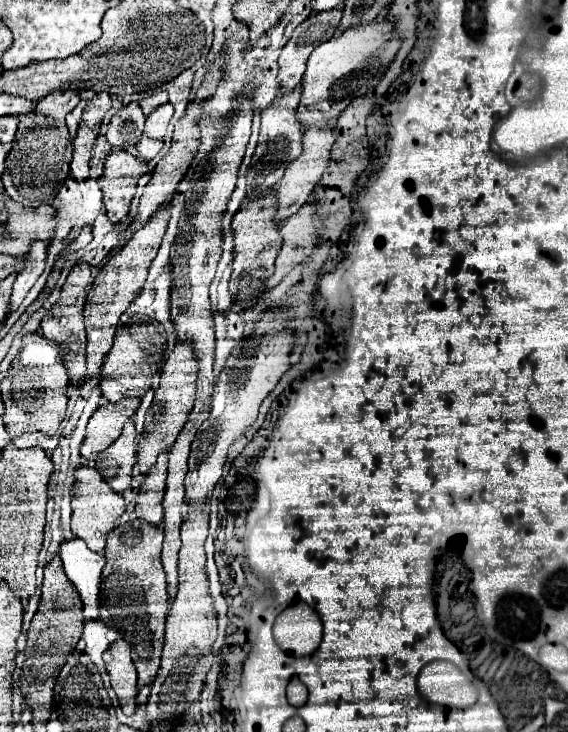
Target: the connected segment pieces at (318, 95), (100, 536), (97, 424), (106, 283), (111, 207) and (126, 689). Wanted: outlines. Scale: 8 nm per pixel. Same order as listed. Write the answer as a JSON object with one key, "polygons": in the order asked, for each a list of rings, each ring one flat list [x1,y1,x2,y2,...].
{"polygons":[[[386,16,378,18,380,20,358,24,358,28,346,28,332,40,314,48,302,80,304,92,298,108,298,120,304,128,310,128,312,124,334,124,354,98,364,96,378,86,402,46,402,40,394,36,394,20]],[[80,466,76,472,76,484,74,484,74,498,72,498,72,506,74,506,74,514,72,514,72,532,76,538,82,538,90,550,94,552,104,552,106,546,106,536,116,528,116,520,124,514,126,510,126,502,122,498,122,494,114,492,104,480,102,476,88,466]],[[124,398,120,402,100,406,88,422,86,442,80,448,82,458,96,460,96,456,104,452,122,434,126,420,130,420,136,414,138,406,140,398]],[[168,200,168,204,162,204,162,208,158,208,158,212,154,212,154,216,114,256,110,256,104,262,98,276,94,278,94,282,88,290,86,306,84,306,84,320,86,320,86,334,88,334,88,346,86,346,88,378,96,376,100,366,104,364,106,352,110,352,110,348,112,348,114,332,120,322,122,312,144,290,144,282,148,278,150,264,156,258,160,242,166,234,168,220,170,220,170,200]],[[116,150,106,156,104,174,98,184,104,192,104,206,110,222,118,224,128,216,138,180,144,174,148,174,148,164,126,150]],[[118,640,106,650,104,662,106,662,106,670,110,676,112,688,118,694,122,712,128,716,134,714,136,696,138,696,136,668,134,668,134,662,130,658,130,646,126,644,126,640]]]}

